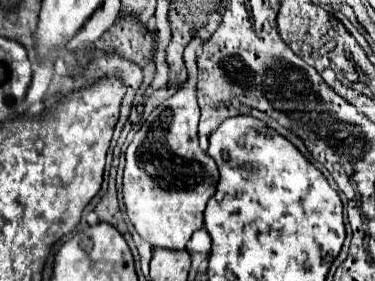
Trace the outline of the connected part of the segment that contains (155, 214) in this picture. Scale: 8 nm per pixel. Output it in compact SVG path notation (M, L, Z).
M187 79L179 91L147 117L129 145L123 175L123 201L135 231L151 247L185 249L193 231L203 227L203 211L215 193L219 171L197 141L197 81Z

